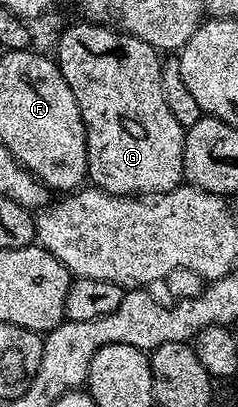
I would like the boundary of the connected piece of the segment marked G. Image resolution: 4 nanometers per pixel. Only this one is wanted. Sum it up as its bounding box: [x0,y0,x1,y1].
[55,21,186,196]

